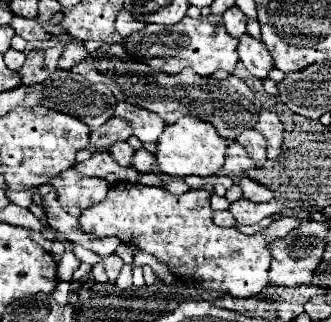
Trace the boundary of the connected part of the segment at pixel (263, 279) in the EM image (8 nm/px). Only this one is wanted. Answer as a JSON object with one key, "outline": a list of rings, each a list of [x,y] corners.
{"outline":[[[117,182],[109,188],[105,200],[87,206],[85,212],[81,212],[79,226],[91,238],[117,236],[121,242],[153,254],[167,264],[177,286],[181,286],[185,274],[199,274],[197,286],[205,290],[231,294],[235,298],[259,294],[267,286],[267,272],[271,264],[269,240],[287,236],[293,228],[297,228],[297,224],[301,224],[301,220],[285,216],[257,234],[245,236],[237,228],[215,226],[211,216],[213,210],[209,206],[209,192],[203,188],[175,196],[167,192],[165,186]]]}

